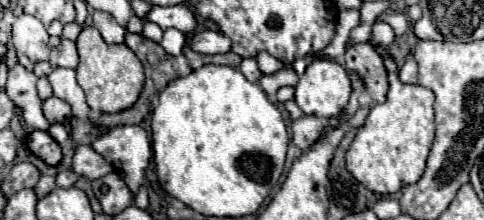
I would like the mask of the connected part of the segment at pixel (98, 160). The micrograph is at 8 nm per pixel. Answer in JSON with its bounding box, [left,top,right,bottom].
[73,145,113,179]

